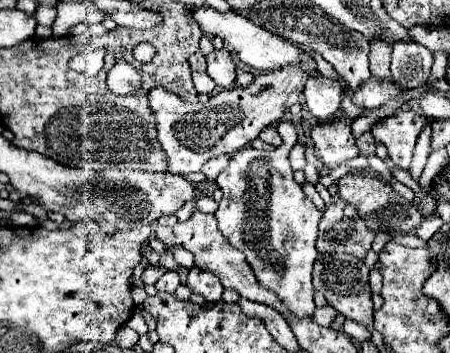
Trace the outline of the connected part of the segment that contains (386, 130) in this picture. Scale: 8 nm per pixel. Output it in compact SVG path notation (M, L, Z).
M395 113L393 117L375 123L371 133L377 141L385 143L391 161L399 169L409 169L417 137L425 125L427 119L419 113Z

